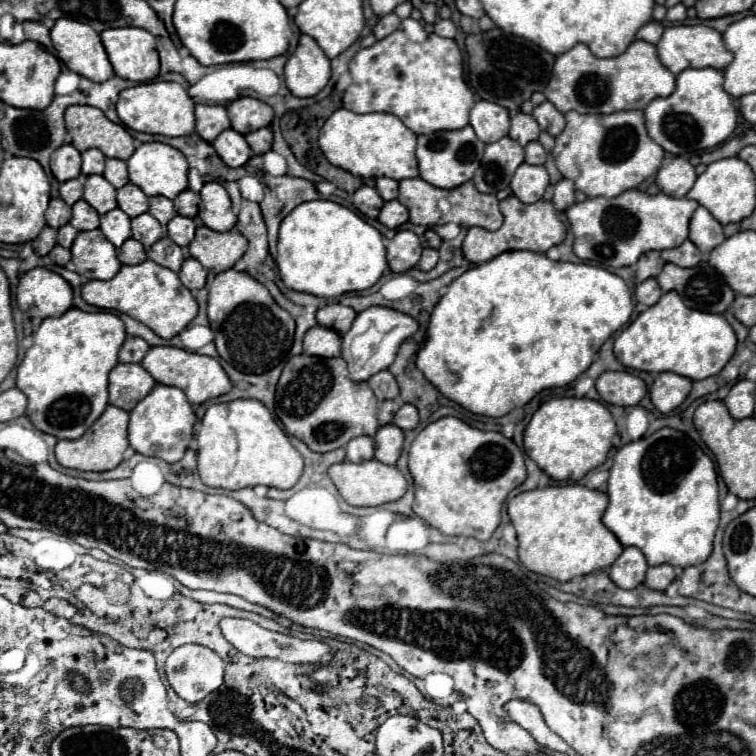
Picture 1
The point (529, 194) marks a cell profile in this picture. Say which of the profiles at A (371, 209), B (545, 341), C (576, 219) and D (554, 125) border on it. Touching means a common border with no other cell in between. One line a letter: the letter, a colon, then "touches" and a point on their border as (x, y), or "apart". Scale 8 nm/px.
A: apart
B: apart
C: apart
D: apart

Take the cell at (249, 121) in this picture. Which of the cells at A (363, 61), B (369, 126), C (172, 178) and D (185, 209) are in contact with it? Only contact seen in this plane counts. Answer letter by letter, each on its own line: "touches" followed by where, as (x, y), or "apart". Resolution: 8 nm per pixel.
A: apart
B: apart
C: apart
D: apart

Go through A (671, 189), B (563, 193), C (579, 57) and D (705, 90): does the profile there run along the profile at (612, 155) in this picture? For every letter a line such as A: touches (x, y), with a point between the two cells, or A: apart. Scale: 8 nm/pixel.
A: touches (660, 167)
B: touches (571, 181)
C: touches (603, 113)
D: touches (651, 136)

